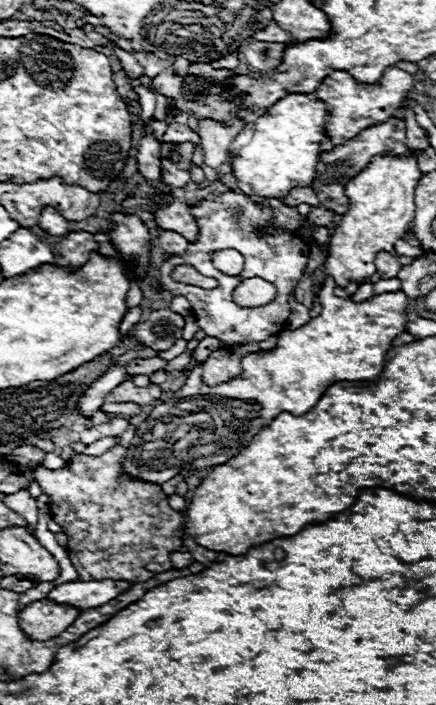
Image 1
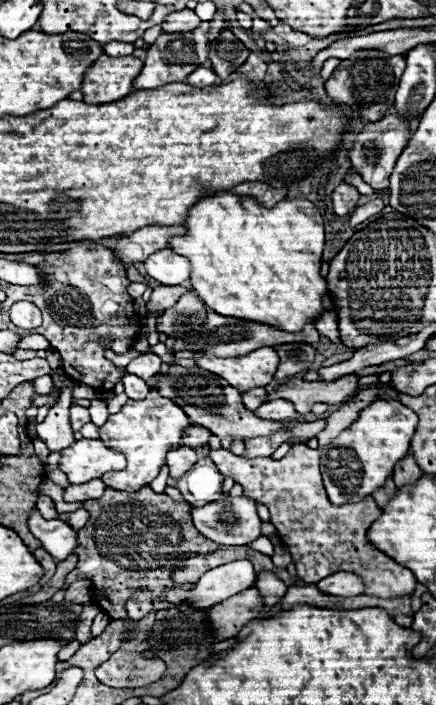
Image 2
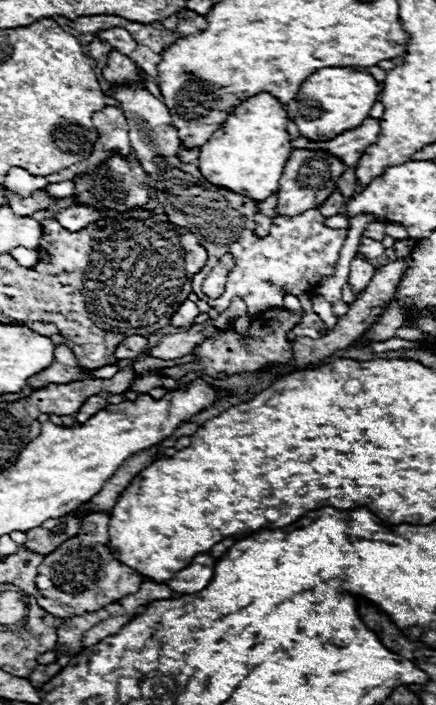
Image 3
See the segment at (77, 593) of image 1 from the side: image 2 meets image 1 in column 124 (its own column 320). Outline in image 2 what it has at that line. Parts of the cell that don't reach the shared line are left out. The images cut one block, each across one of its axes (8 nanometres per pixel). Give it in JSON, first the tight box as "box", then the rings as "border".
{"box":[316,572,364,596],"border":[[[336,572],[316,584],[320,592],[328,592],[334,596],[360,596],[364,592],[364,582],[360,576],[352,572]]]}

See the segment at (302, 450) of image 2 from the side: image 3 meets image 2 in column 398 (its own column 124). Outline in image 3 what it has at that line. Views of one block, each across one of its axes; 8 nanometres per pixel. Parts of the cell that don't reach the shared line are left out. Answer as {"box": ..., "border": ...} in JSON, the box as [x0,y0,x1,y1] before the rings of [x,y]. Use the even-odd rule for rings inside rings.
{"box":[38,514,144,618],"border":[[[108,514],[86,516],[78,536],[60,544],[50,554],[50,560],[54,564],[54,572],[50,572],[48,578],[58,586],[60,594],[56,594],[54,598],[40,598],[38,604],[56,618],[84,616],[86,612],[100,610],[102,606],[108,606],[114,600],[128,596],[130,592],[138,592],[140,584],[144,582],[144,578],[136,570],[114,560],[108,548]],[[98,594],[108,594],[108,596],[98,596]]]}

